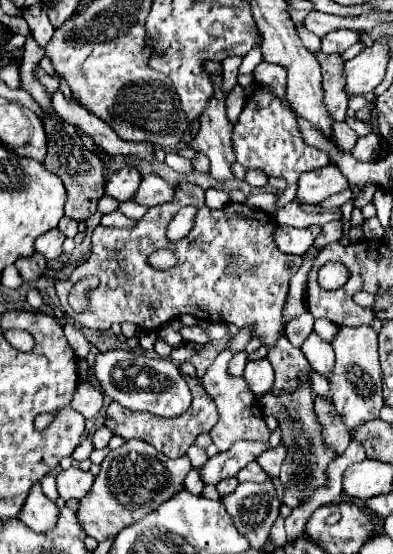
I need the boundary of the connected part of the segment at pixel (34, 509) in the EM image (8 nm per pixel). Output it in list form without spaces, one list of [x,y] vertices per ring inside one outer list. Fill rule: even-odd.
[[[40,484],[32,486],[28,498],[26,498],[26,504],[24,504],[24,510],[20,512],[20,520],[32,528],[34,532],[48,532],[56,526],[58,522],[58,506],[48,500],[40,488]]]

